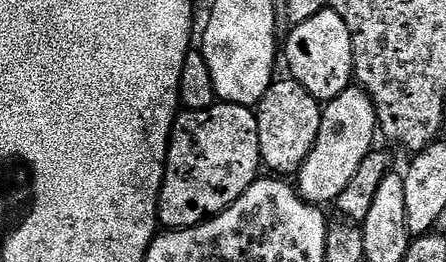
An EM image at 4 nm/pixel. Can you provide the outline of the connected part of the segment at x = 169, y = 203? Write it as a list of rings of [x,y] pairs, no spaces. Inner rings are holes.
[[[216,103],[207,109],[180,112],[167,145],[167,165],[163,168],[163,186],[159,192],[160,226],[167,231],[192,229],[207,218],[217,216],[254,183],[260,176],[259,169],[259,119],[254,108]]]

